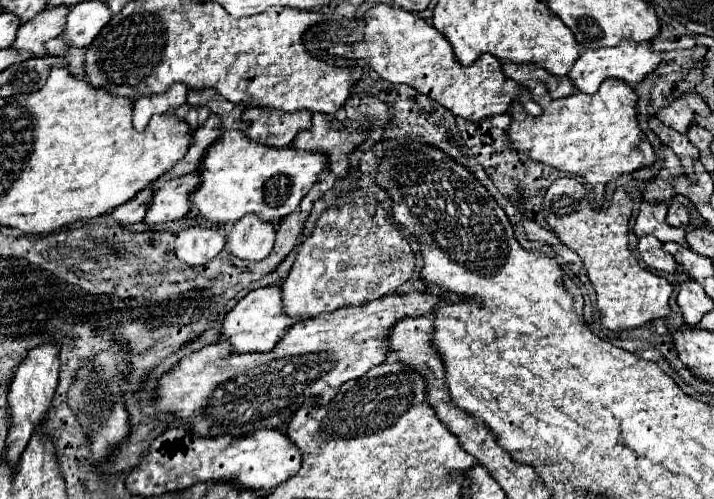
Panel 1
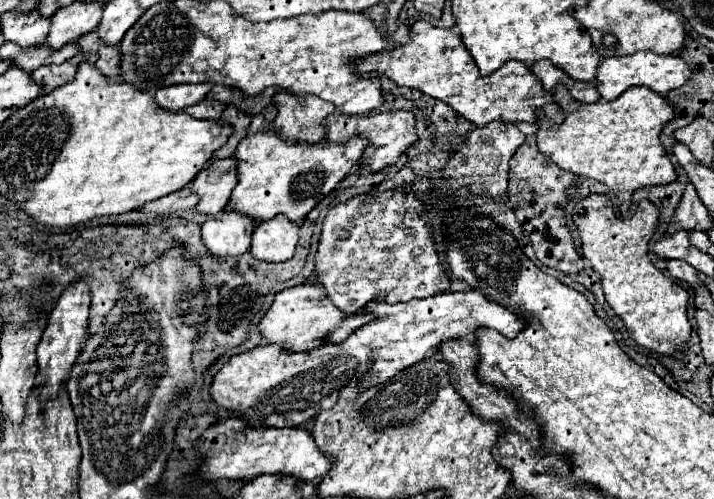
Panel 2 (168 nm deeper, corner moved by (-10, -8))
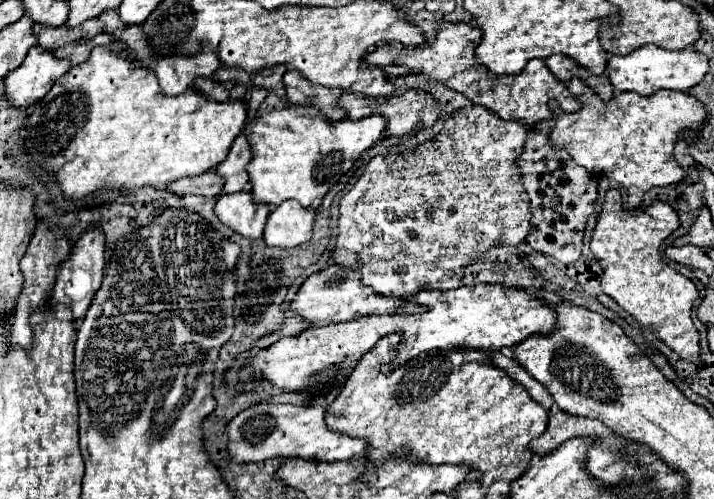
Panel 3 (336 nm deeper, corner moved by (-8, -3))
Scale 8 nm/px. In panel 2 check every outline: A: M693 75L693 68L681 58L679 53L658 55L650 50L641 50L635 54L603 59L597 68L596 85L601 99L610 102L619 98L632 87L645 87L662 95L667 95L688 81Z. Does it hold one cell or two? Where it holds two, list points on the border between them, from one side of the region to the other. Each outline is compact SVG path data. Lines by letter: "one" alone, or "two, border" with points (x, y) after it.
A: one

